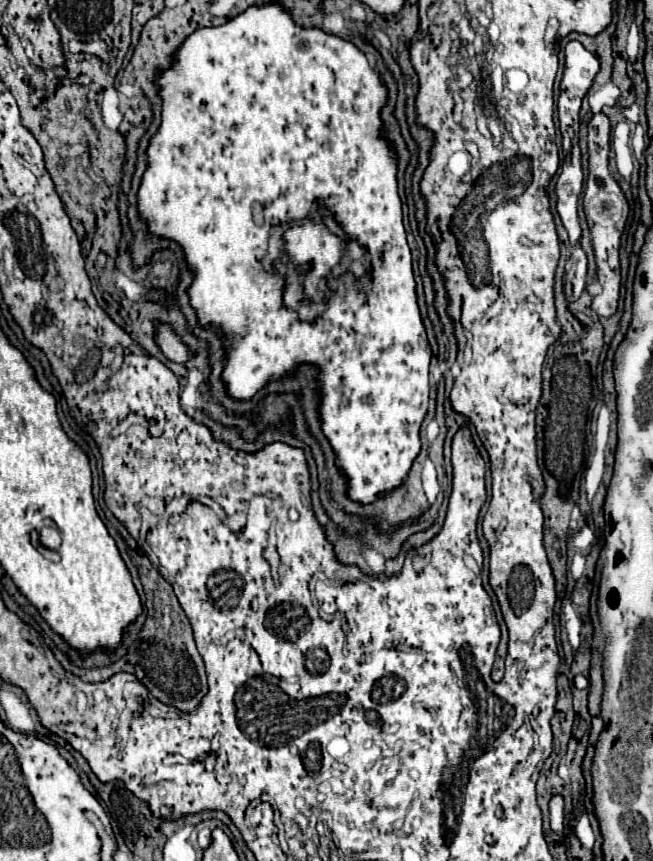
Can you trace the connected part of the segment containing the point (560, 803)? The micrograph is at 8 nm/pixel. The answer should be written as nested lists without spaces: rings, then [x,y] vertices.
[[[560,794],[550,800],[550,828],[556,834],[564,832],[564,798]]]

